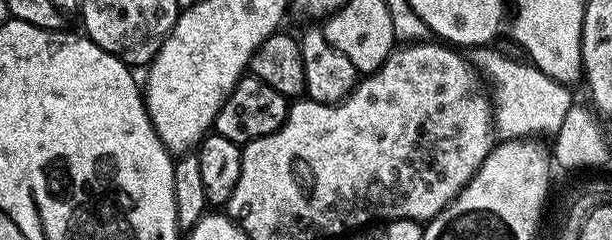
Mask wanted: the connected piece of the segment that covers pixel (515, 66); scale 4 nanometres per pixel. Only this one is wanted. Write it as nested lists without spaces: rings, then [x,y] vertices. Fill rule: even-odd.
[[[494,45],[472,46],[469,48],[468,58],[492,92],[497,134],[502,139],[542,135],[553,137],[560,129],[568,109],[575,106],[576,99],[570,96],[571,88],[565,83],[554,81],[552,77],[548,77],[548,73],[544,73],[533,63],[521,58],[513,59],[496,48]]]

